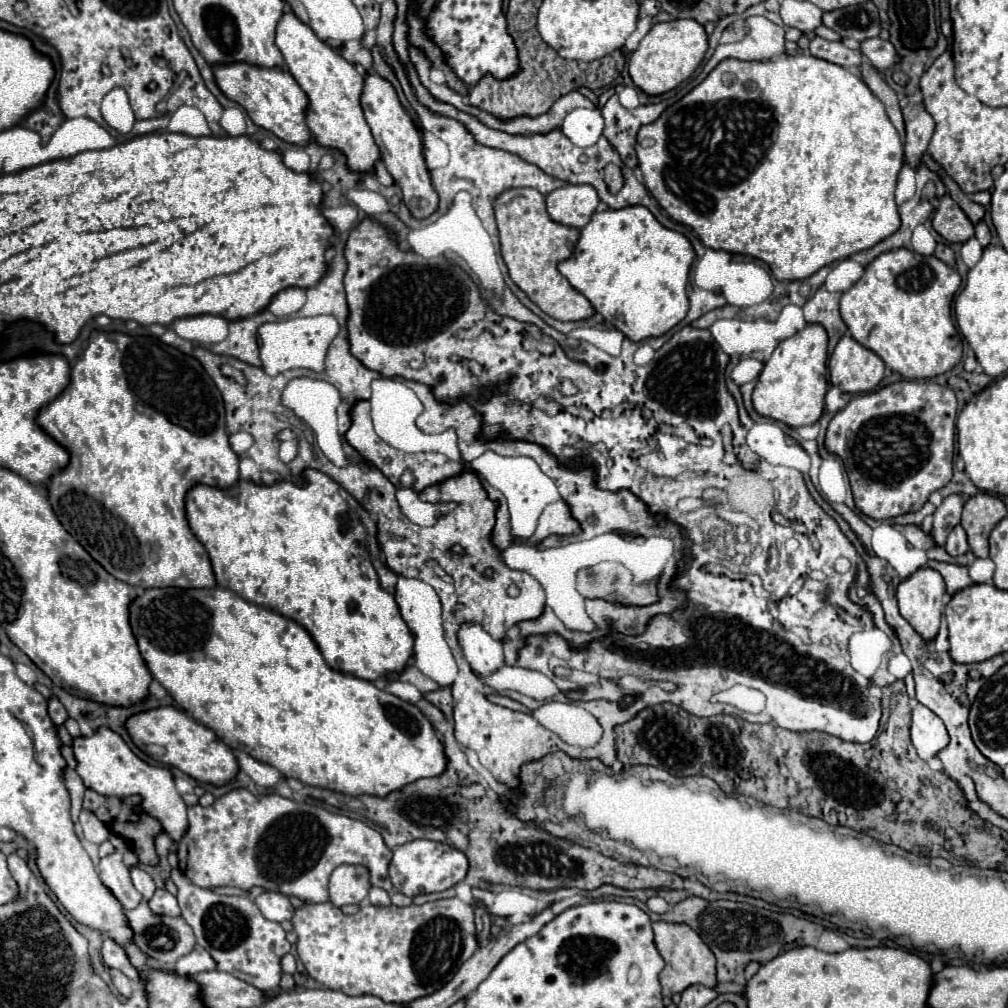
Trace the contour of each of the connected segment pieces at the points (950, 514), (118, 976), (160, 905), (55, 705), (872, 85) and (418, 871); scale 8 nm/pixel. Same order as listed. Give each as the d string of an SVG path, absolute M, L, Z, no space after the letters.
M949 495L943 499L941 507L933 513L931 537L933 537L935 545L939 545L939 547L945 545L947 533L961 521L961 509L963 509L963 501L959 495Z
M111 969L111 981L113 981L113 985L117 987L117 991L119 991L123 997L131 997L131 993L133 993L133 983L131 983L123 973L119 973L117 969Z
M157 889L155 891L153 899L149 901L149 907L157 915L171 915L171 917L179 917L181 915L177 899L169 891L165 891L165 889Z
M51 697L51 699L49 699L49 717L53 719L55 725L63 725L63 723L69 719L65 707L61 705L61 701L59 701L57 697Z
M863 59L861 63L861 79L865 81L865 85L881 99L881 103L885 105L885 111L891 119L891 123L895 125L895 129L899 131L899 135L905 135L905 127L903 127L903 117L901 117L901 109L899 109L899 99L895 95L895 91L881 79L881 75L875 71L875 67Z
M415 839L405 845L399 845L393 851L393 859L389 865L389 877L393 881L395 891L401 891L409 897L415 897L421 893L445 891L445 889L457 885L459 881L465 879L467 869L469 869L469 861L467 861L465 853L461 853L459 849L455 849L447 843L437 843L437 841L429 841L429 839Z

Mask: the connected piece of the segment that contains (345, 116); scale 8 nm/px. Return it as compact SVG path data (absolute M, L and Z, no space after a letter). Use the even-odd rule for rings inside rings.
M285 13L277 25L275 45L285 57L285 65L309 97L307 125L313 139L327 149L337 149L345 155L347 167L353 173L371 173L381 159L381 151L371 135L371 129L363 117L361 95L365 79L355 67L325 45L309 25L299 21L293 13Z

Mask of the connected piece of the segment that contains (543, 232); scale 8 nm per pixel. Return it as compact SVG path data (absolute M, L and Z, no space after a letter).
M505 189L493 203L493 209L495 209L495 219L497 219L497 229L499 229L499 243L501 243L501 255L503 255L503 261L509 269L509 277L511 281L527 293L527 297L543 311L547 313L549 317L553 319L559 319L559 321L585 321L593 315L593 307L591 303L581 295L577 293L569 281L557 271L557 263L563 259L563 257L571 257L573 249L575 249L575 243L579 239L579 229L573 229L573 227L567 227L567 225L561 225L561 223L555 223L551 221L551 217L547 215L545 211L545 199L539 191L535 189Z

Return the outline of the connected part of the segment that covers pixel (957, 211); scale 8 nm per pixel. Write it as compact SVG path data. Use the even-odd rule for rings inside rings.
M949 195L939 199L939 207L933 215L933 229L949 243L963 243L975 235L971 221Z

